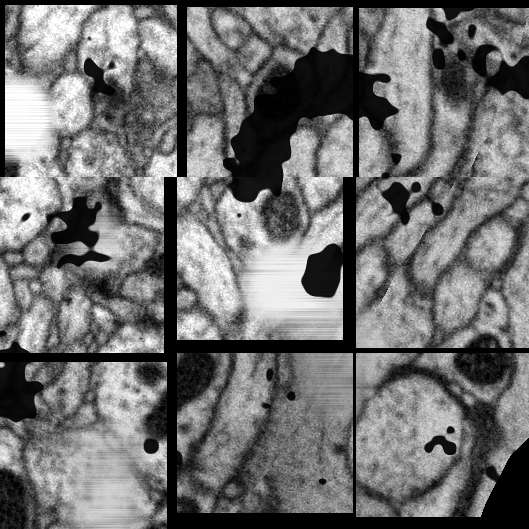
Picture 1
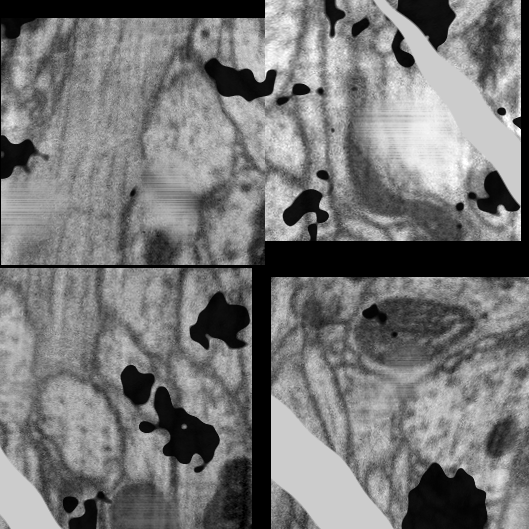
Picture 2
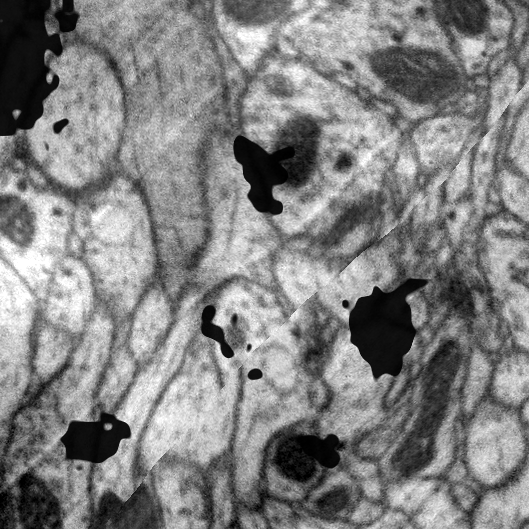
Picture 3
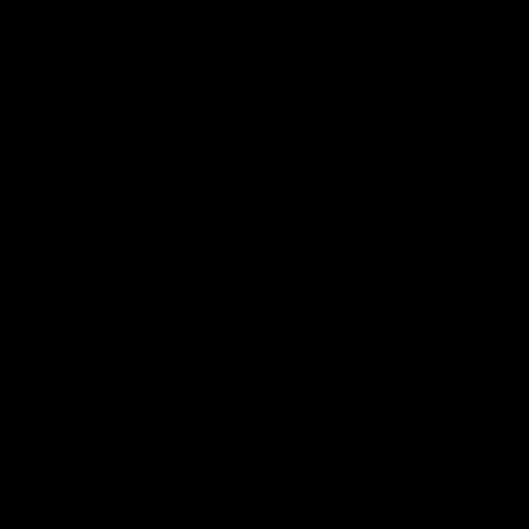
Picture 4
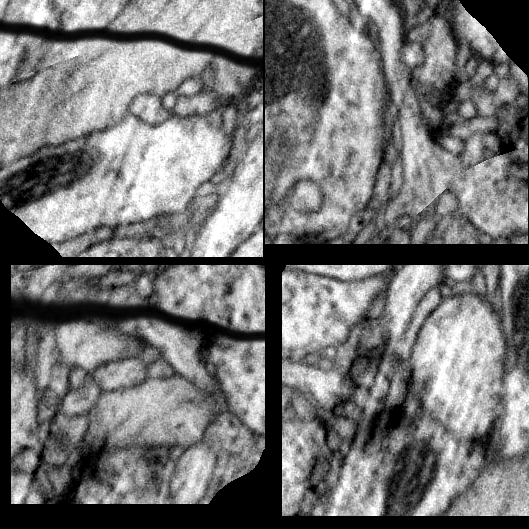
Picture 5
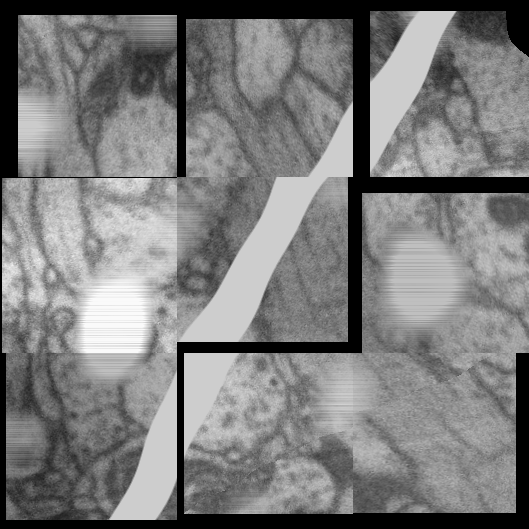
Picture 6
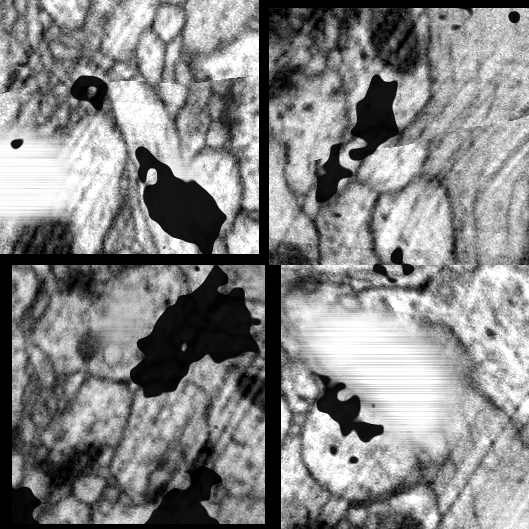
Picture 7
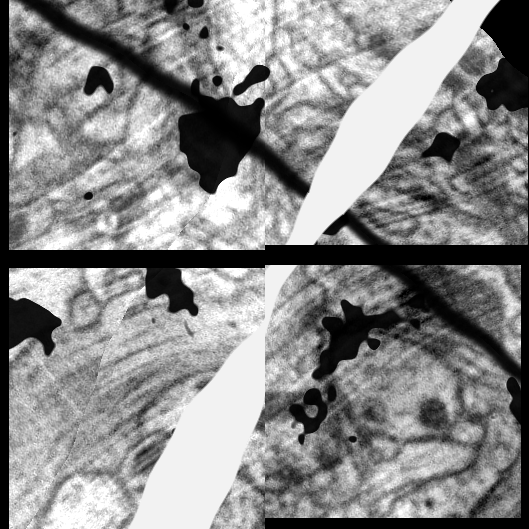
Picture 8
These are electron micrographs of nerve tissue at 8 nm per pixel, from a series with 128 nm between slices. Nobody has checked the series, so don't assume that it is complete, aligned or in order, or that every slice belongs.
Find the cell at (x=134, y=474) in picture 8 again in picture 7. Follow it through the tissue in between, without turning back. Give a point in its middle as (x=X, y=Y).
(x=397, y=159)

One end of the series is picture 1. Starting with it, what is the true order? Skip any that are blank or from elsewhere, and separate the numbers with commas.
1, 3, 2, 6, 7, 5, 8

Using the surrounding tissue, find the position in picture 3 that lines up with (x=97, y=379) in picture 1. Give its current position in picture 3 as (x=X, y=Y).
(x=387, y=143)

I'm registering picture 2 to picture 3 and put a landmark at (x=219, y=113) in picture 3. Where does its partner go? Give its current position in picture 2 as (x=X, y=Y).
(x=56, y=115)

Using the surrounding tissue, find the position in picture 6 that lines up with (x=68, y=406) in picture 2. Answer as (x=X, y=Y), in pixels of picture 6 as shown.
(x=253, y=89)

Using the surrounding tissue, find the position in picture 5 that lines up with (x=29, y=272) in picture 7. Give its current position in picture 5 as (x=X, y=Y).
(x=445, y=110)

